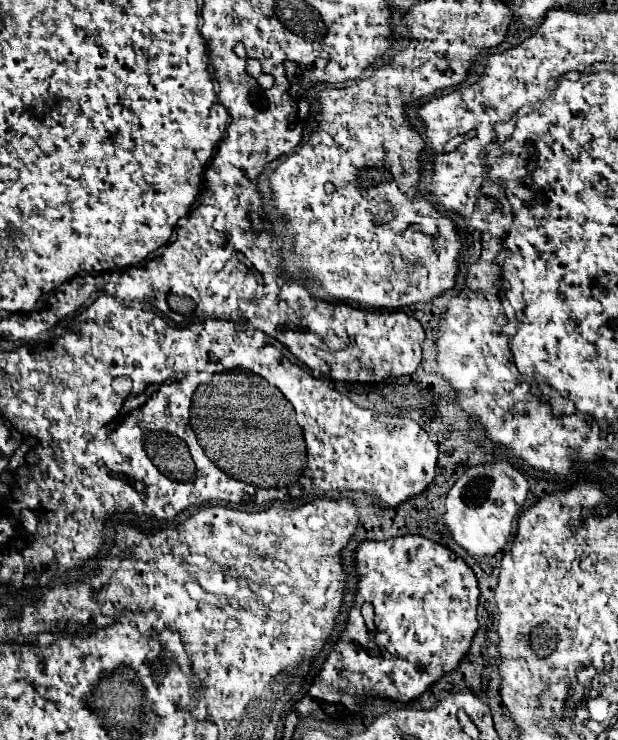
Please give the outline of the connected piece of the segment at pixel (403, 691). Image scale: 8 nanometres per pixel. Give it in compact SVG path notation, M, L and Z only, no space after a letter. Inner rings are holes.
M402 536L402 538L382 540L382 542L378 542L378 540L364 540L364 542L360 542L360 546L354 550L354 556L356 556L354 566L358 568L358 582L356 582L356 590L354 590L356 600L354 600L354 606L352 606L350 612L348 612L348 620L346 620L346 624L344 624L344 630L342 630L342 634L340 634L340 640L338 640L338 642L334 644L334 648L330 650L326 662L324 662L320 674L318 674L320 680L316 680L314 686L310 688L310 696L316 698L316 700L342 704L342 706L346 706L348 710L358 710L358 708L360 708L362 694L366 694L366 690L368 690L368 694L388 696L388 698L400 700L400 702L410 702L410 700L418 698L418 696L420 696L432 682L436 682L436 678L440 678L444 672L454 670L454 668L460 664L460 658L468 652L470 642L472 642L472 636L474 636L474 632L478 630L478 582L476 576L474 576L472 568L470 568L460 556L456 556L452 550L448 550L446 546L436 544L436 542L432 542L432 540L428 540L428 538L422 538L422 536ZM362 602L372 602L372 606L374 606L374 614L376 614L374 624L376 624L376 628L374 628L372 632L366 628L366 624L364 624L364 620L362 620L362 616L360 616L360 604L362 604Z

